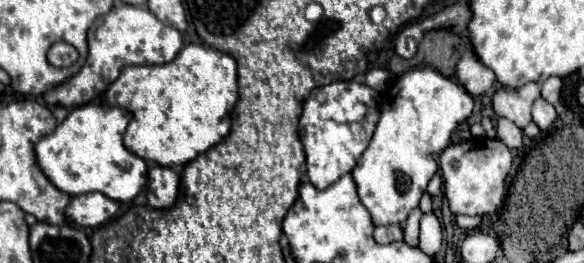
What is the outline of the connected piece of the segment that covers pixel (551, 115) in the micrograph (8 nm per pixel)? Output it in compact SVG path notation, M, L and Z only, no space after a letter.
M538 98L538 100L534 102L534 106L532 106L532 120L538 124L538 128L540 128L542 132L550 130L550 126L554 124L556 117L556 110L554 110L554 106L552 106L548 100Z

